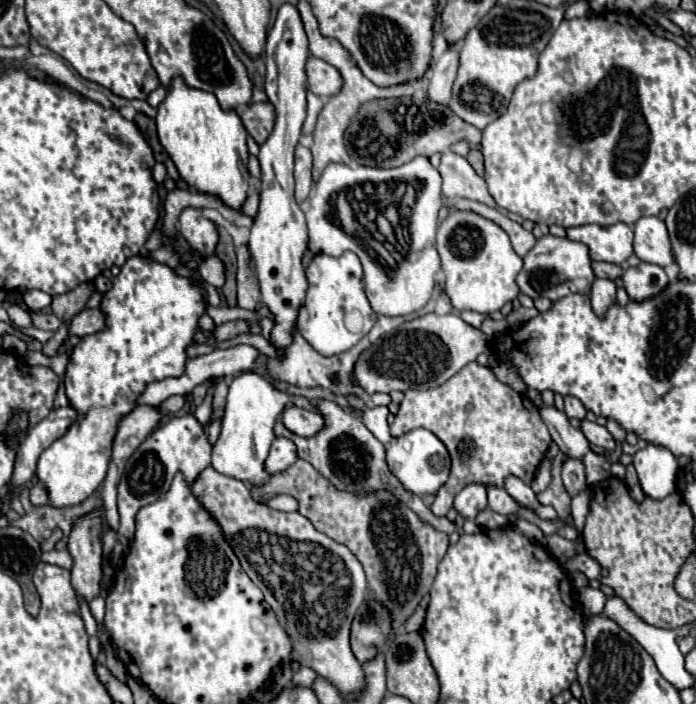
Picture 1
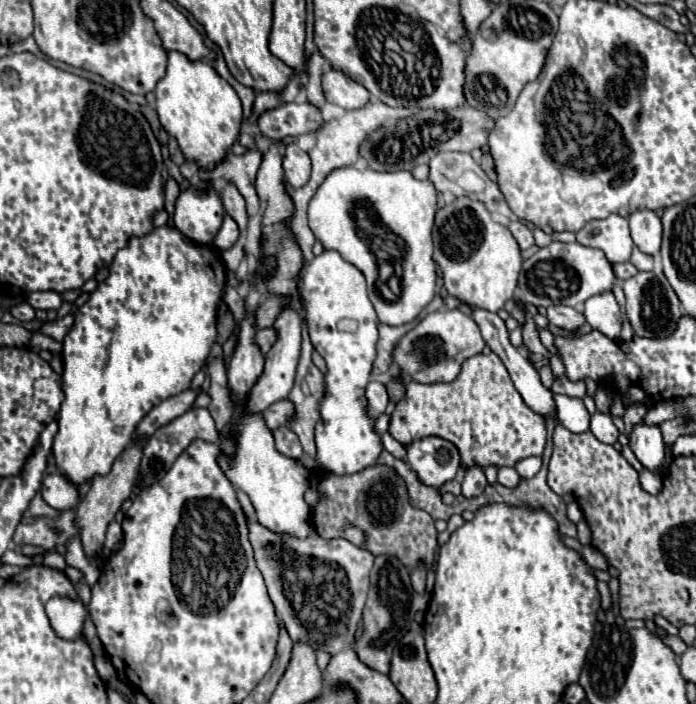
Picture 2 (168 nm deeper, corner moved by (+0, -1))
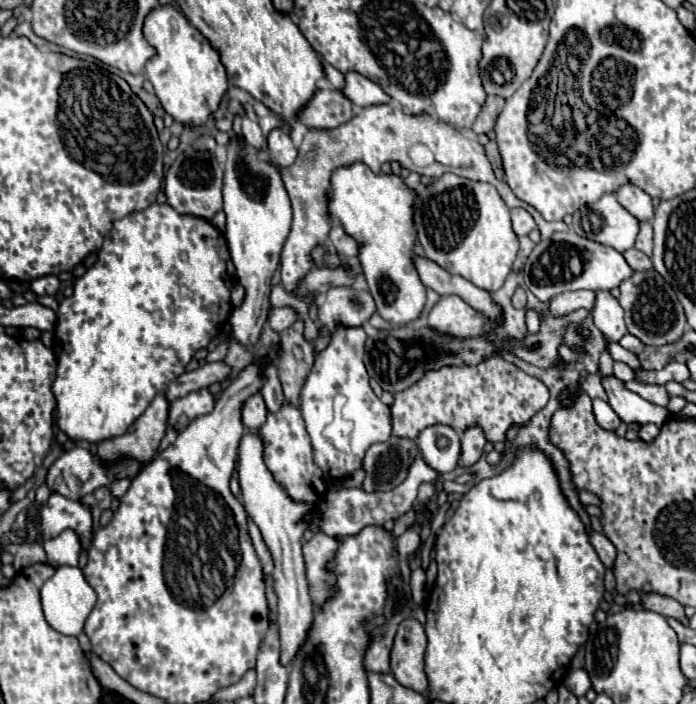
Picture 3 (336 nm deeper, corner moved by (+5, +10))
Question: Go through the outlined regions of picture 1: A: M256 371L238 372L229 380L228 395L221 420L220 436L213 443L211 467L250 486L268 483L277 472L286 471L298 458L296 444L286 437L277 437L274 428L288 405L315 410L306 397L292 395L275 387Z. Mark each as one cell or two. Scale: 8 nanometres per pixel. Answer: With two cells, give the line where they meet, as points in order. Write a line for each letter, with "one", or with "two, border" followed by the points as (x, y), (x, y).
A: two, border (276, 436), (270, 443), (264, 464), (273, 473)

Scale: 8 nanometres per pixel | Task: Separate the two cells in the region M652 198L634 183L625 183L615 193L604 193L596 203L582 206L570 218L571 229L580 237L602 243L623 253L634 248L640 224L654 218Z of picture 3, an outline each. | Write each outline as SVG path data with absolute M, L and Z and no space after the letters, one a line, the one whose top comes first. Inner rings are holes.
M625 183L615 191L615 197L622 207L637 217L640 224L654 218L654 204L652 198L634 183Z
M604 193L596 203L579 208L571 216L570 223L571 229L577 232L580 237L607 245L621 254L634 248L640 231L640 222L637 217L634 217L632 213L629 213L625 207L619 204L614 193Z

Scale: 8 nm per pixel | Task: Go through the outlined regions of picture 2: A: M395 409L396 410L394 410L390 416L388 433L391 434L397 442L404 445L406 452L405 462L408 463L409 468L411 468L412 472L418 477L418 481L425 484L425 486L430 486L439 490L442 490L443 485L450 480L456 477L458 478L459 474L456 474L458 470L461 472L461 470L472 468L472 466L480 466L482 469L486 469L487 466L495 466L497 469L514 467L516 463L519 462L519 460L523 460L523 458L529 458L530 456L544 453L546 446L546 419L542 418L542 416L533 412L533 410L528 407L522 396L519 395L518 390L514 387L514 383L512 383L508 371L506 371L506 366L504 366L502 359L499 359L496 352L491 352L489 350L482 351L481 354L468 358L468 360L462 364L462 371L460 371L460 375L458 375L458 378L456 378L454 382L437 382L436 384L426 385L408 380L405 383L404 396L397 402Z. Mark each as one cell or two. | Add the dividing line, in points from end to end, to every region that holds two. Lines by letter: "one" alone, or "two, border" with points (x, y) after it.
A: two, border (404, 446), (410, 441), (425, 435), (442, 437), (447, 439), (457, 450), (462, 469)

